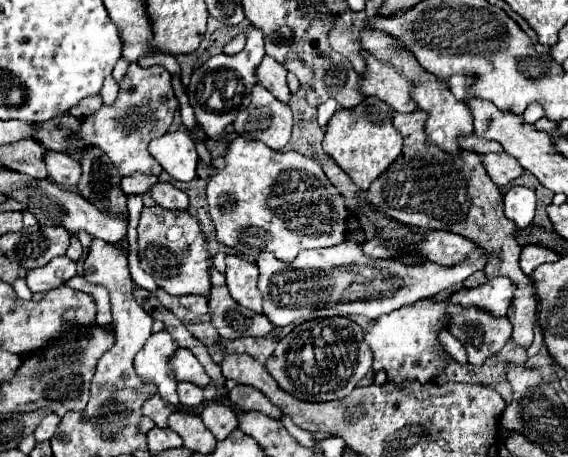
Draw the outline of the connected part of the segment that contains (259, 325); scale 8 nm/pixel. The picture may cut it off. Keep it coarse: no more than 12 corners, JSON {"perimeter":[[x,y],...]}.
{"perimeter":[[212,268],[210,316],[222,338],[266,336],[274,324],[242,308]]}

